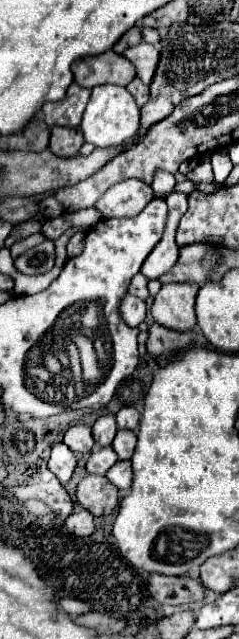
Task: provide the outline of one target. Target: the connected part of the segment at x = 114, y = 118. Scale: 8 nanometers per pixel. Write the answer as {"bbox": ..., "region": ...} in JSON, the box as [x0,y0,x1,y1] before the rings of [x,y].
{"bbox":[79,85,139,147],"region":[[[99,85],[93,89],[91,99],[87,103],[87,109],[83,113],[83,121],[79,125],[83,131],[83,137],[87,143],[93,143],[95,147],[117,147],[125,141],[131,141],[139,131],[139,107],[129,95],[125,87],[119,85]]]}

